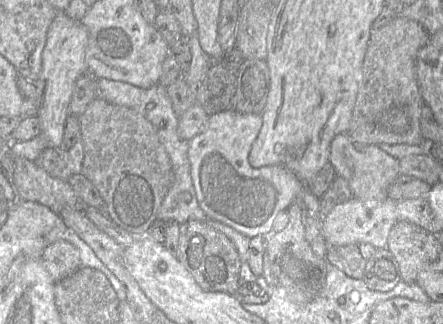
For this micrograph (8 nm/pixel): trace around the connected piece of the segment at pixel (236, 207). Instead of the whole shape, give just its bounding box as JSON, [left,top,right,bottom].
[188,108,304,238]

